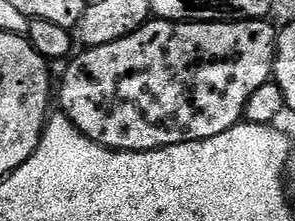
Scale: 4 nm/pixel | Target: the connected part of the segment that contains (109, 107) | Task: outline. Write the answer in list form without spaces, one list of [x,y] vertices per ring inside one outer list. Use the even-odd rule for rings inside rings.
[[[152,18],[142,24],[133,34],[125,38],[117,38],[117,42],[109,42],[109,46],[97,46],[80,51],[80,56],[66,65],[63,72],[63,85],[57,88],[57,104],[61,107],[62,115],[68,116],[93,142],[97,142],[106,148],[112,148],[114,152],[148,152],[174,144],[185,142],[197,142],[205,138],[213,138],[217,134],[225,134],[234,124],[244,119],[243,111],[249,102],[250,96],[265,86],[271,79],[275,70],[275,42],[277,39],[276,25],[271,25],[270,19],[261,20],[233,20],[230,22],[184,22],[182,20],[160,20]]]

